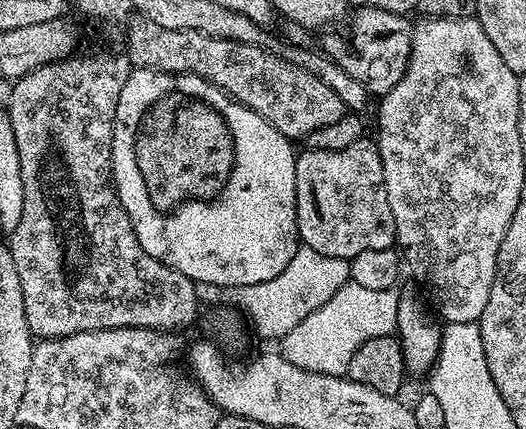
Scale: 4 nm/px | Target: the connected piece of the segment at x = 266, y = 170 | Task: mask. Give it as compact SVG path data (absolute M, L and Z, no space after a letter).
M135 68L128 78L122 79L123 87L117 100L117 112L113 124L113 144L111 145L111 168L115 193L123 206L124 214L129 216L133 224L133 232L153 256L153 260L161 260L169 268L181 272L181 276L190 278L196 284L208 282L211 286L227 286L238 288L261 284L265 280L273 280L285 269L285 264L293 260L293 256L301 245L297 228L297 208L295 207L295 160L297 150L294 145L285 144L284 136L273 128L257 112L245 108L240 102L234 102L225 92L221 92L212 84L192 74L162 74L156 70Z

